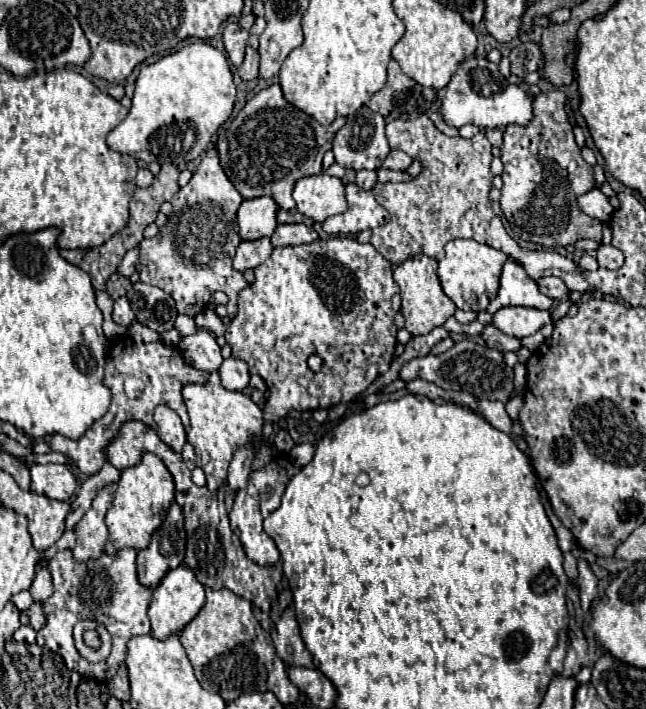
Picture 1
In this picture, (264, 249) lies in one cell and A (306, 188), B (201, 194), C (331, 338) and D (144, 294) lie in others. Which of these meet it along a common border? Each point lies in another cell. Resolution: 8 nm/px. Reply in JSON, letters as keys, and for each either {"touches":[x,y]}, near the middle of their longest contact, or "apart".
{"A":"apart","B":{"touches":[232,259]},"C":{"touches":[265,260]},"D":"apart"}

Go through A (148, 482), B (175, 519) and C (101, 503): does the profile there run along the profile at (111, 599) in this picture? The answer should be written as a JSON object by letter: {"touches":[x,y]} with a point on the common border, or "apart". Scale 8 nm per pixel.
{"A":{"touches":[128,548]},"B":{"touches":[137,574]},"C":{"touches":[84,562]}}

